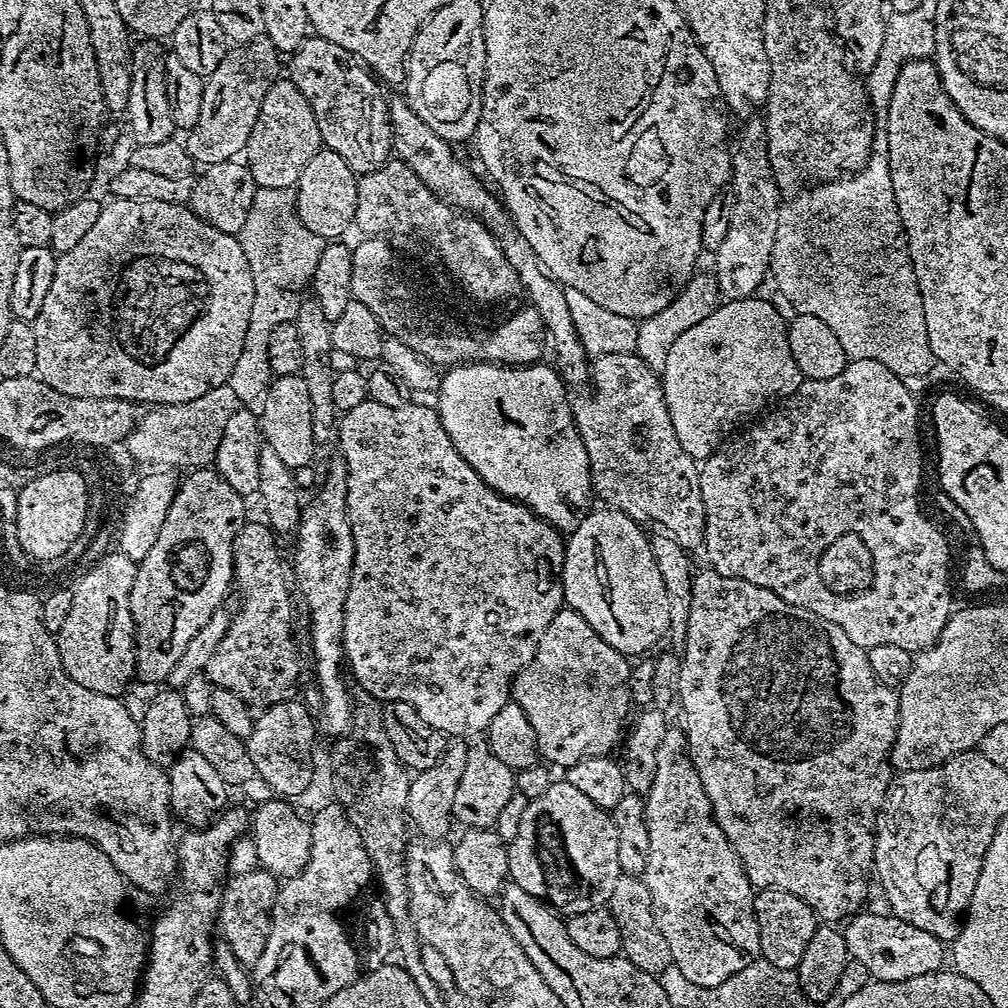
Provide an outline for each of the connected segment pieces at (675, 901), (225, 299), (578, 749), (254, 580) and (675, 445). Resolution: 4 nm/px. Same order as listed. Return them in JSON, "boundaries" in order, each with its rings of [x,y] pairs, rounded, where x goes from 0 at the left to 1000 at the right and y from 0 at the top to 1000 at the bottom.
{"boundaries":[[[[660,721],[659,731],[651,745],[649,776],[645,780],[645,784],[641,788],[639,795],[639,812],[641,823],[644,825],[644,841],[638,855],[637,872],[645,887],[649,915],[653,919],[657,931],[661,931],[663,951],[674,964],[681,966],[681,970],[685,974],[688,974],[697,980],[712,978],[718,974],[720,970],[724,970],[730,966],[732,962],[736,962],[741,956],[751,951],[754,942],[754,924],[752,923],[750,906],[748,904],[748,878],[742,874],[742,869],[738,866],[738,859],[734,855],[734,850],[730,848],[730,844],[727,843],[726,836],[720,831],[720,827],[716,827],[714,820],[710,818],[710,813],[706,810],[706,801],[700,792],[700,784],[692,772],[690,762],[687,758],[687,753],[683,751],[683,733],[679,731],[678,721]]],[[[104,209],[98,214],[93,224],[89,225],[81,235],[81,240],[74,244],[73,248],[68,248],[58,255],[56,259],[56,267],[52,273],[50,286],[46,288],[46,296],[42,296],[42,304],[38,308],[35,317],[31,318],[33,327],[34,339],[34,355],[36,356],[35,372],[38,374],[41,381],[48,385],[52,385],[55,389],[60,389],[63,393],[71,393],[73,396],[89,396],[89,397],[126,397],[130,398],[136,403],[166,403],[190,400],[194,396],[200,395],[204,390],[213,385],[225,382],[230,376],[230,368],[235,368],[236,365],[236,351],[240,351],[242,340],[244,339],[244,327],[248,319],[248,312],[252,304],[252,284],[250,280],[250,273],[246,268],[246,261],[243,260],[242,255],[232,250],[229,245],[223,244],[221,241],[206,237],[205,234],[198,233],[197,230],[191,228],[188,223],[183,223],[182,217],[178,213],[170,214],[167,210],[107,210]]],[[[560,601],[553,605],[546,621],[534,633],[530,653],[509,675],[506,688],[529,724],[535,753],[563,764],[569,756],[604,749],[606,742],[616,737],[619,709],[625,703],[624,670],[625,659],[620,651],[605,642],[568,603]]],[[[243,519],[235,527],[230,543],[230,569],[233,582],[238,582],[242,592],[238,604],[230,607],[230,616],[201,666],[207,679],[228,685],[254,704],[291,693],[290,682],[298,669],[294,639],[286,628],[286,585],[271,545],[272,528],[265,519],[259,519]]],[[[601,351],[585,361],[587,394],[570,406],[571,425],[581,442],[589,469],[589,488],[602,503],[611,504],[636,522],[648,520],[656,524],[662,535],[680,546],[693,545],[698,538],[698,503],[694,494],[692,460],[673,438],[659,398],[659,383],[654,372],[635,357],[634,353]]]]}

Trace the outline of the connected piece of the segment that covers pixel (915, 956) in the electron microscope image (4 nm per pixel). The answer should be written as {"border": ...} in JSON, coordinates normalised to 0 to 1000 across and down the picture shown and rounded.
{"border":[[[854,903],[836,918],[841,947],[855,954],[871,972],[898,972],[911,966],[934,963],[938,956],[938,937],[933,930],[915,923],[895,911],[877,905]]]}

